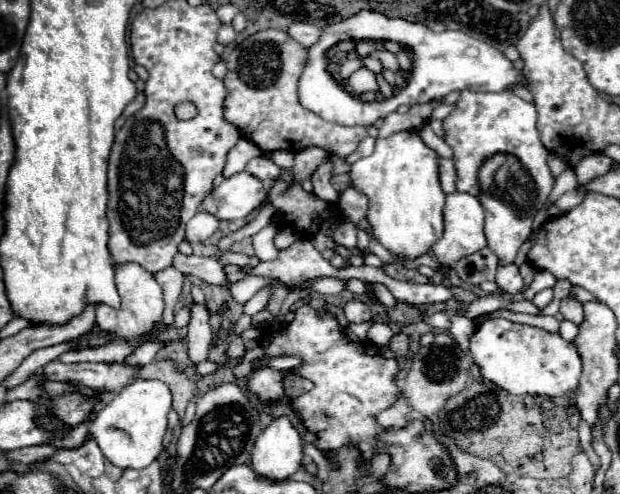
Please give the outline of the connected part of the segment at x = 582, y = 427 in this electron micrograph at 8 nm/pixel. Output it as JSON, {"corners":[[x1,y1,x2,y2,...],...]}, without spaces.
{"corners":[[580,421,579,426,578,426,578,433,579,433,581,447,588,455,589,459,591,460,594,466,595,471,597,472,600,466,600,462,598,460,595,460,596,453,591,445,590,426,585,421]]}

